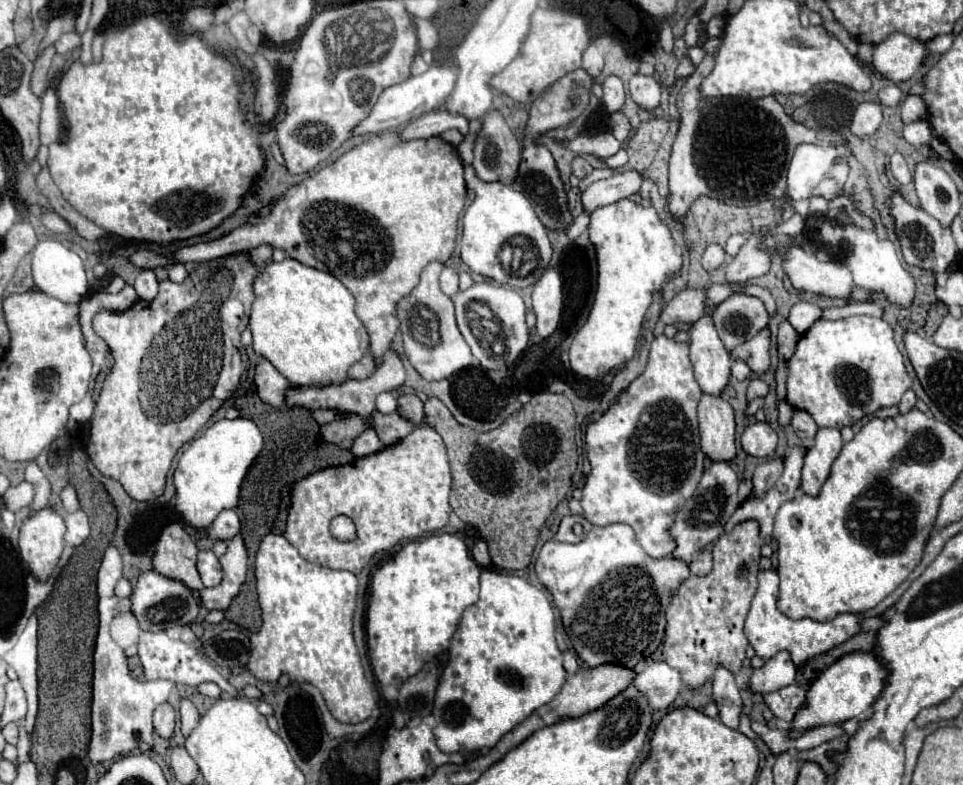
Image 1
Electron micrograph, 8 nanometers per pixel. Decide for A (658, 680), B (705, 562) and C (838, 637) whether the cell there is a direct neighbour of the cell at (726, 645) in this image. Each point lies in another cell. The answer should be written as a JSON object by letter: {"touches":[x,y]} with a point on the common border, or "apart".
{"A":{"touches":[674,669]},"B":{"touches":[712,566]},"C":{"touches":[748,610]}}

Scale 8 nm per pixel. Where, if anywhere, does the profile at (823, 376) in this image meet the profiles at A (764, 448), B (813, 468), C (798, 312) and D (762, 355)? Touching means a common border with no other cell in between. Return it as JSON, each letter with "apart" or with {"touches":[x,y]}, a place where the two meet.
{"A":"apart","B":{"touches":[829,426]},"C":{"touches":[810,327]},"D":"apart"}

